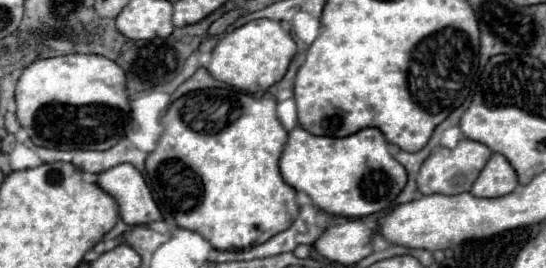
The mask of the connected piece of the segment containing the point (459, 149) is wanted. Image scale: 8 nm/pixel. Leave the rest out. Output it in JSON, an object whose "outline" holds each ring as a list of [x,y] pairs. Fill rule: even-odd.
{"outline":[[[460,140],[458,146],[454,150],[448,148],[438,148],[430,158],[424,160],[420,174],[416,178],[418,182],[418,190],[422,194],[462,194],[462,192],[470,192],[472,184],[476,182],[478,174],[482,172],[482,168],[486,166],[486,162],[490,160],[490,150],[474,140]]]}

